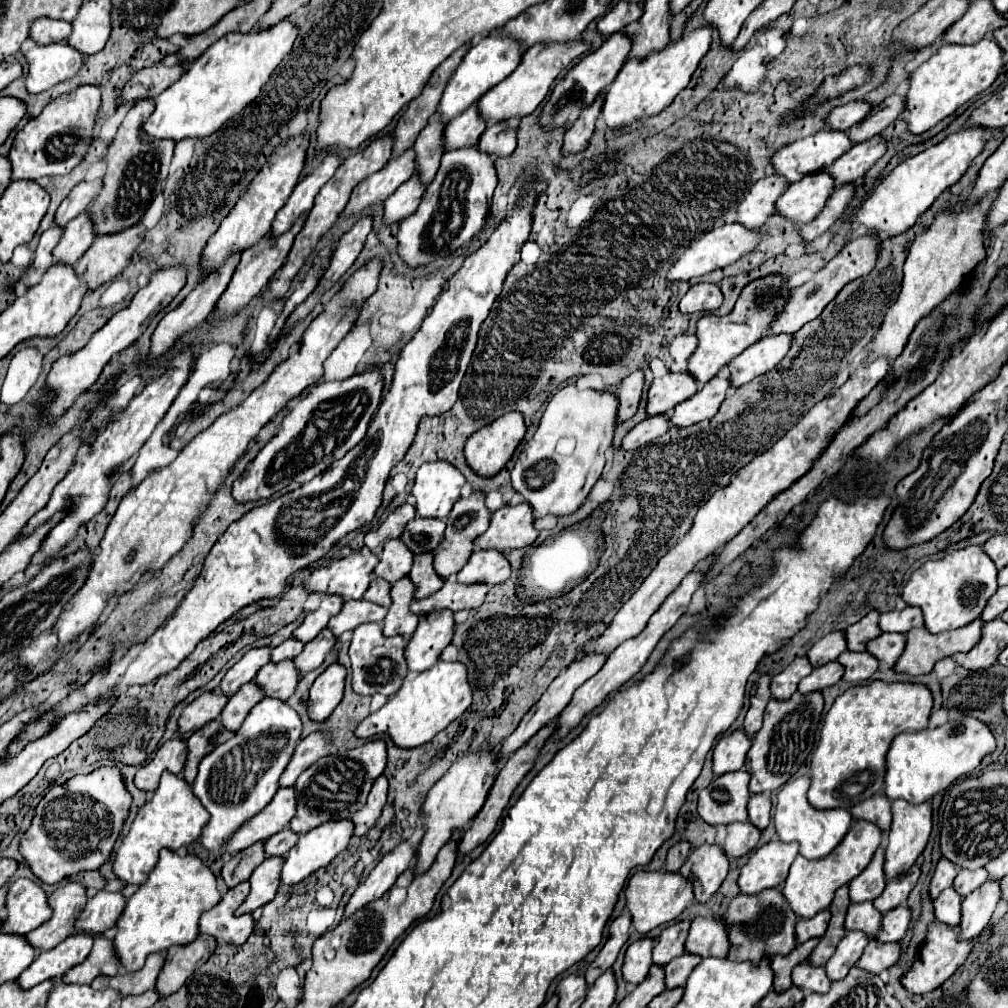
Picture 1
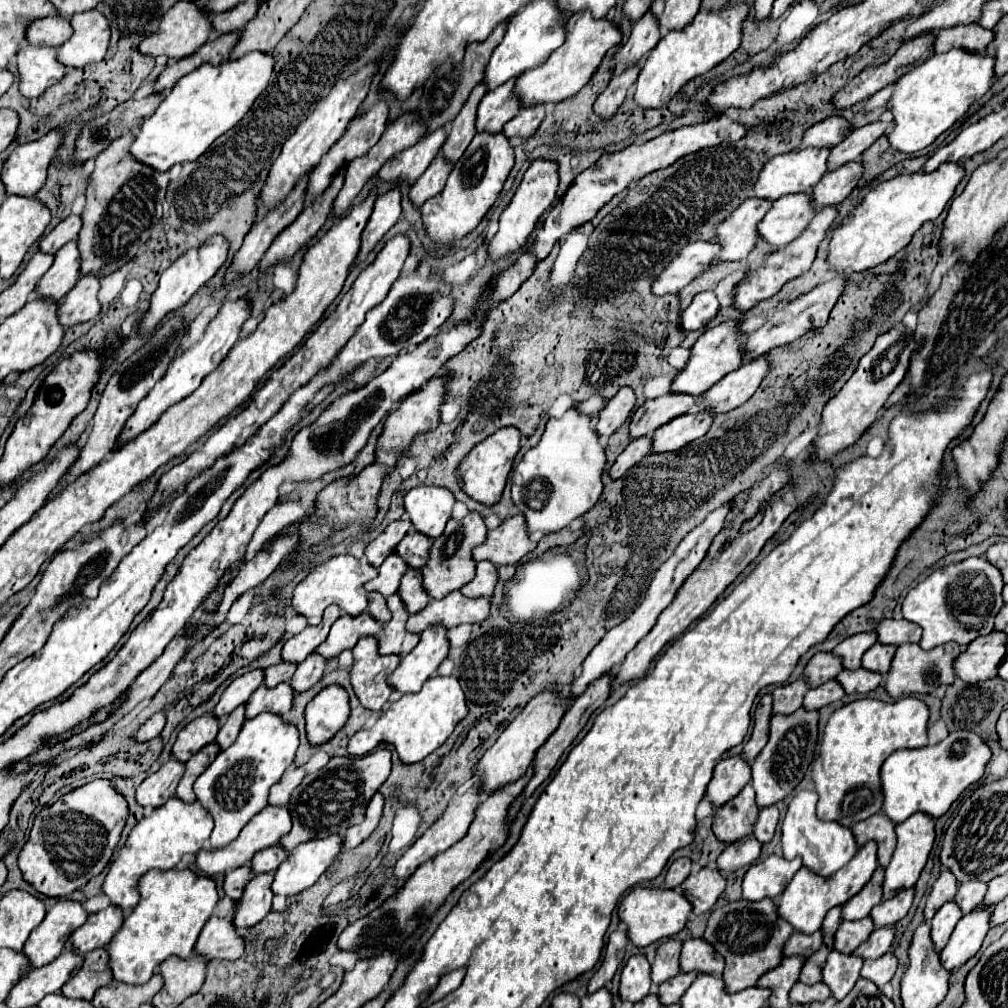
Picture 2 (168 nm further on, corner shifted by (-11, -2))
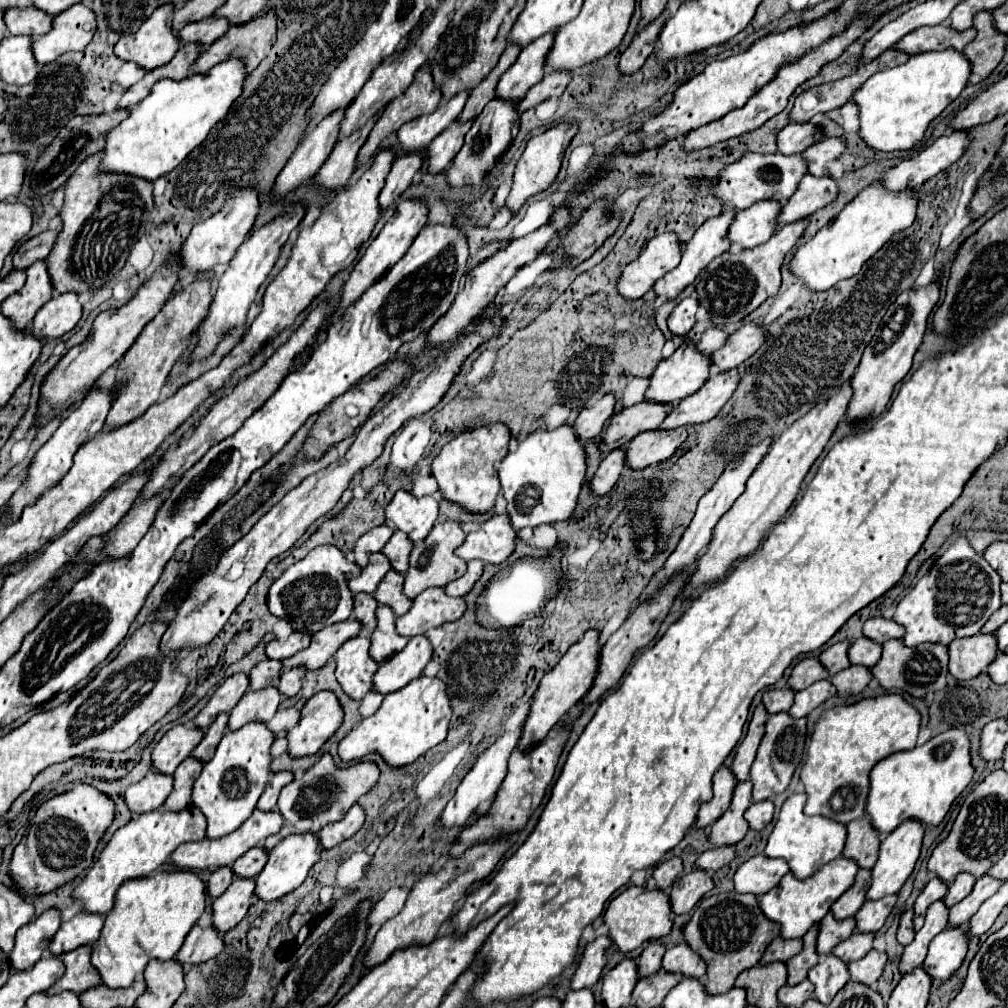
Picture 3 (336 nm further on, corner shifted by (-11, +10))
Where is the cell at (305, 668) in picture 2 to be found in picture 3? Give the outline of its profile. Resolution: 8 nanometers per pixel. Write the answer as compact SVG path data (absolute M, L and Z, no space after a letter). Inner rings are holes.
M301 666L291 668L291 670L287 670L287 672L281 674L281 680L279 680L279 686L277 688L285 696L295 696L301 690L303 682L305 682L305 674L307 674L307 670L301 668Z

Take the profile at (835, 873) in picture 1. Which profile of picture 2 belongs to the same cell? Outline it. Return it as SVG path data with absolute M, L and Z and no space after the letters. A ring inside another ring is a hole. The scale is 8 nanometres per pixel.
M869 842L865 844L855 856L853 860L849 860L849 864L845 864L845 868L837 870L833 876L829 878L821 878L813 872L809 872L807 868L801 868L793 880L789 882L789 886L785 888L785 892L775 898L777 904L777 914L781 914L781 918L785 918L797 932L803 934L813 934L821 928L821 922L825 918L825 914L835 908L835 906L843 906L851 896L855 896L871 878L871 874L877 868L877 844Z

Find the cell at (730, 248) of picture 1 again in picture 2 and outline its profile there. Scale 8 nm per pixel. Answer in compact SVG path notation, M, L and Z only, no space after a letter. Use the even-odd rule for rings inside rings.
M691 242L673 260L665 266L665 272L653 282L651 292L655 296L663 294L677 294L681 288L685 288L693 278L697 278L701 272L707 270L711 260L719 254L721 246L715 242Z

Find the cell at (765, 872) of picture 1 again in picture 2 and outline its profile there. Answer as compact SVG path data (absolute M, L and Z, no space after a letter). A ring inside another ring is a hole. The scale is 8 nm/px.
M773 854L767 860L753 864L743 878L743 898L755 902L779 896L799 868L801 858L783 860L781 854Z

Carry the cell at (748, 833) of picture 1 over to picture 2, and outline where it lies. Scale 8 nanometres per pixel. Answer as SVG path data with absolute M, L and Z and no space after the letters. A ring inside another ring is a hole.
M743 838L735 844L729 844L721 856L717 858L717 868L721 872L735 872L741 866L747 866L757 860L761 852L761 844L755 838Z

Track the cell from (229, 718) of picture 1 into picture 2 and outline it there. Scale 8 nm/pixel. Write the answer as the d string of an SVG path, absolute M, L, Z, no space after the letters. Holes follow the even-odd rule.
M239 706L239 708L233 710L227 718L223 718L223 724L221 724L219 734L217 734L217 738L215 738L219 750L225 750L225 748L229 748L229 746L235 742L239 730L241 730L241 726L243 726L243 722L245 722L245 706Z

